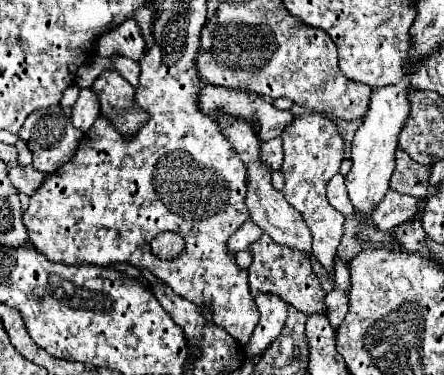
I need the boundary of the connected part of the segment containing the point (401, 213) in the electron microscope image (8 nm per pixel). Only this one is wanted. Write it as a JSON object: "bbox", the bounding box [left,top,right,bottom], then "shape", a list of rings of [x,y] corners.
{"bbox":[371,189,423,231],"shape":[[[389,189],[387,195],[383,197],[383,201],[373,209],[371,219],[379,229],[389,231],[397,225],[403,225],[403,223],[415,219],[421,213],[421,209],[423,209],[423,205],[419,203],[419,199],[407,197],[407,195],[401,195],[397,191]]]}

